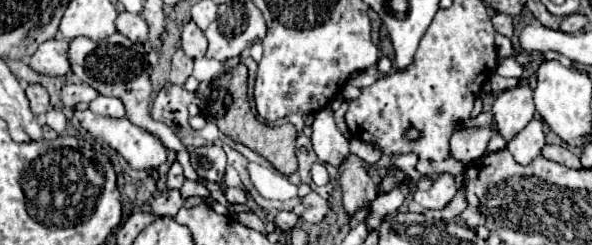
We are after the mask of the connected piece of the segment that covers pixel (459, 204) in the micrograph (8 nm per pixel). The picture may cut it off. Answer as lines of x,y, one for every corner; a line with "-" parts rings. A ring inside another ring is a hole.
460,173
455,177
457,185
457,193
451,202
442,210
428,210
425,215
435,221
450,220
459,215
466,207
467,201
464,192
464,173

